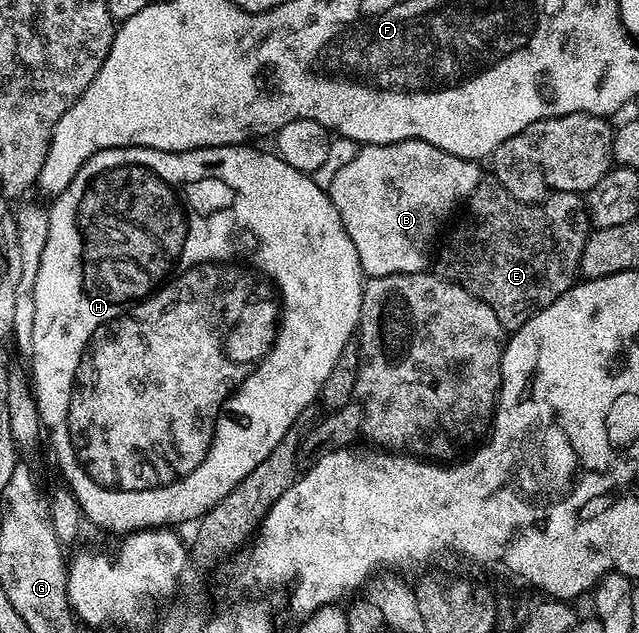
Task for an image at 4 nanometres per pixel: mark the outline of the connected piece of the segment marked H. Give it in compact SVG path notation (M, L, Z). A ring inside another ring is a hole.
M229 144L219 148L197 148L187 152L165 152L164 150L152 150L144 146L124 146L123 148L109 148L100 150L76 170L72 182L58 196L53 197L52 206L49 205L48 215L48 238L40 258L39 274L35 282L35 346L32 363L34 363L34 374L32 373L33 394L37 399L38 410L41 415L41 425L48 433L50 431L50 444L54 447L54 456L58 459L58 468L66 479L65 487L76 498L76 502L82 507L83 517L91 520L98 528L106 532L118 532L117 534L129 534L141 532L143 528L164 528L167 526L178 526L174 524L186 524L197 521L220 498L228 495L288 434L288 426L296 422L300 413L311 407L319 399L322 387L336 360L340 358L341 351L346 344L355 339L358 331L358 319L360 318L360 306L362 305L362 285L364 273L360 266L360 254L356 254L356 246L352 246L352 238L348 230L344 230L344 222L340 222L340 214L332 202L329 191L316 186L313 175L293 169L286 161L282 160L273 151L261 152L258 146L243 146L240 144ZM246 352L270 352L258 364L258 369L246 380Z

